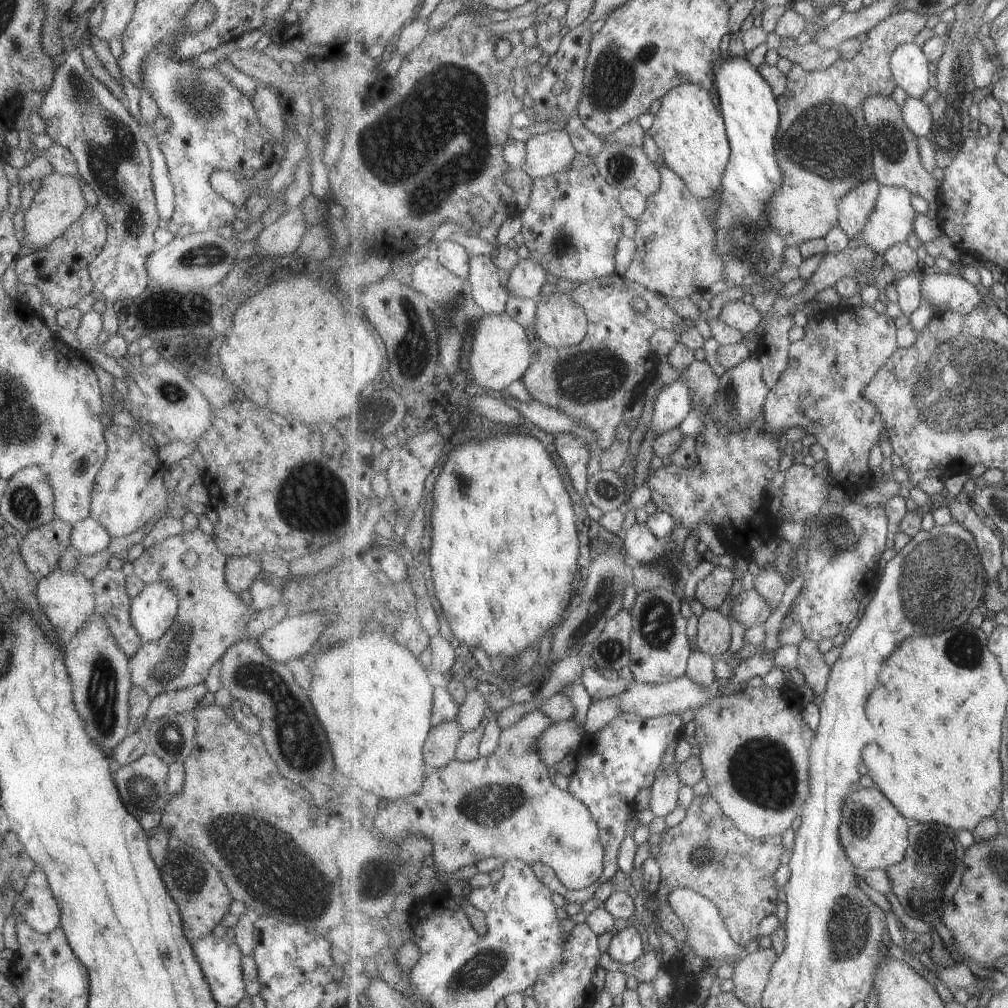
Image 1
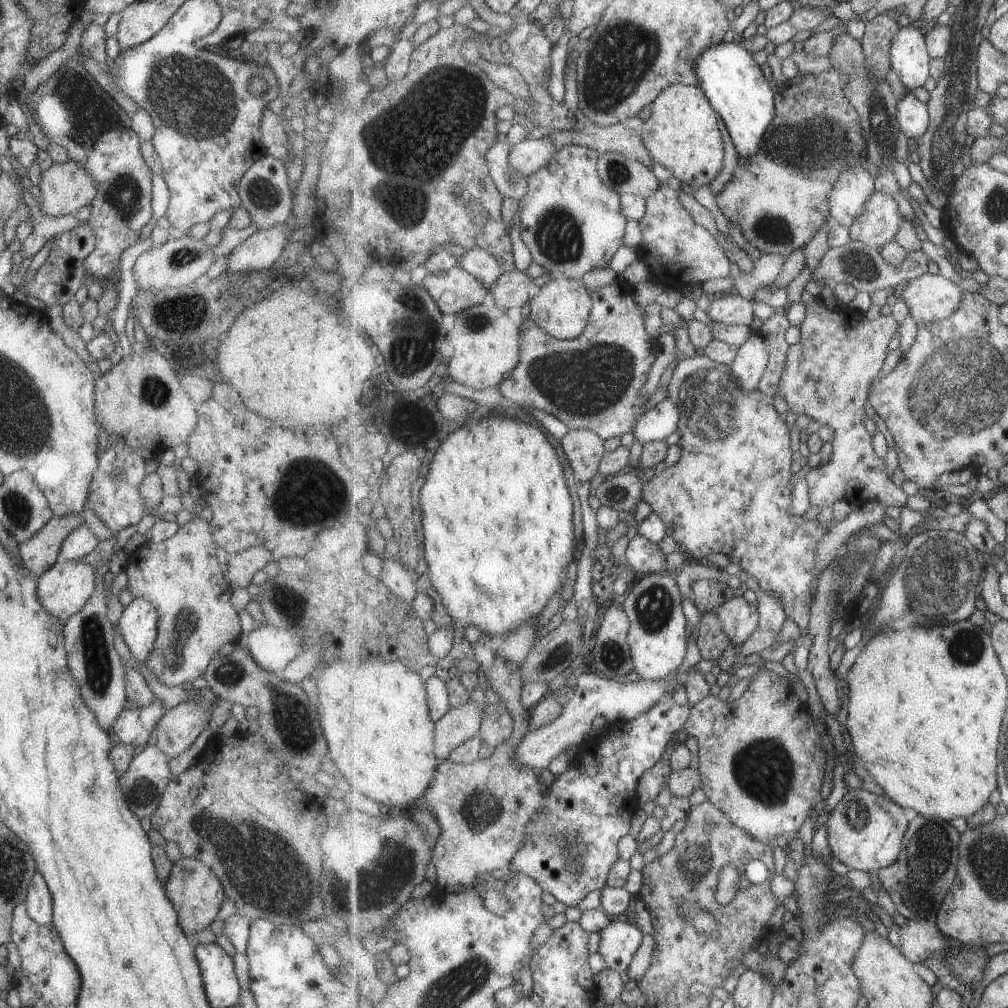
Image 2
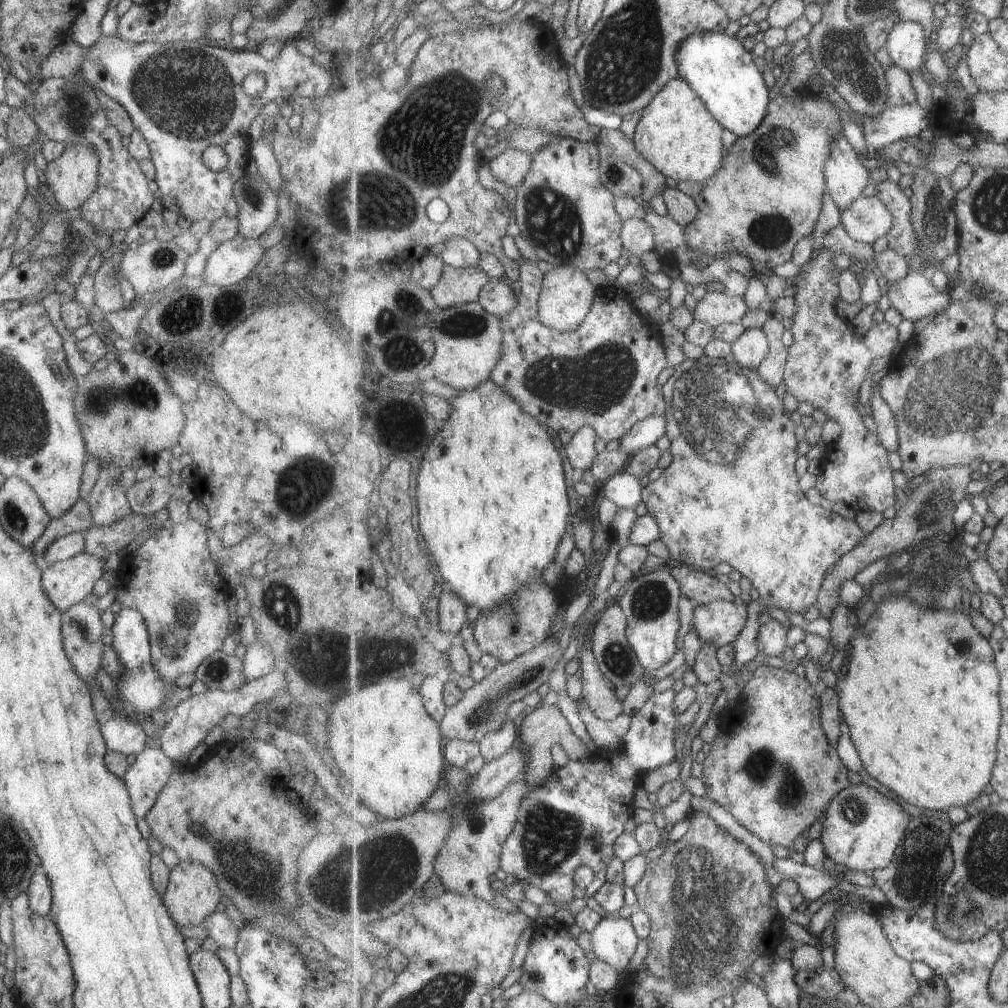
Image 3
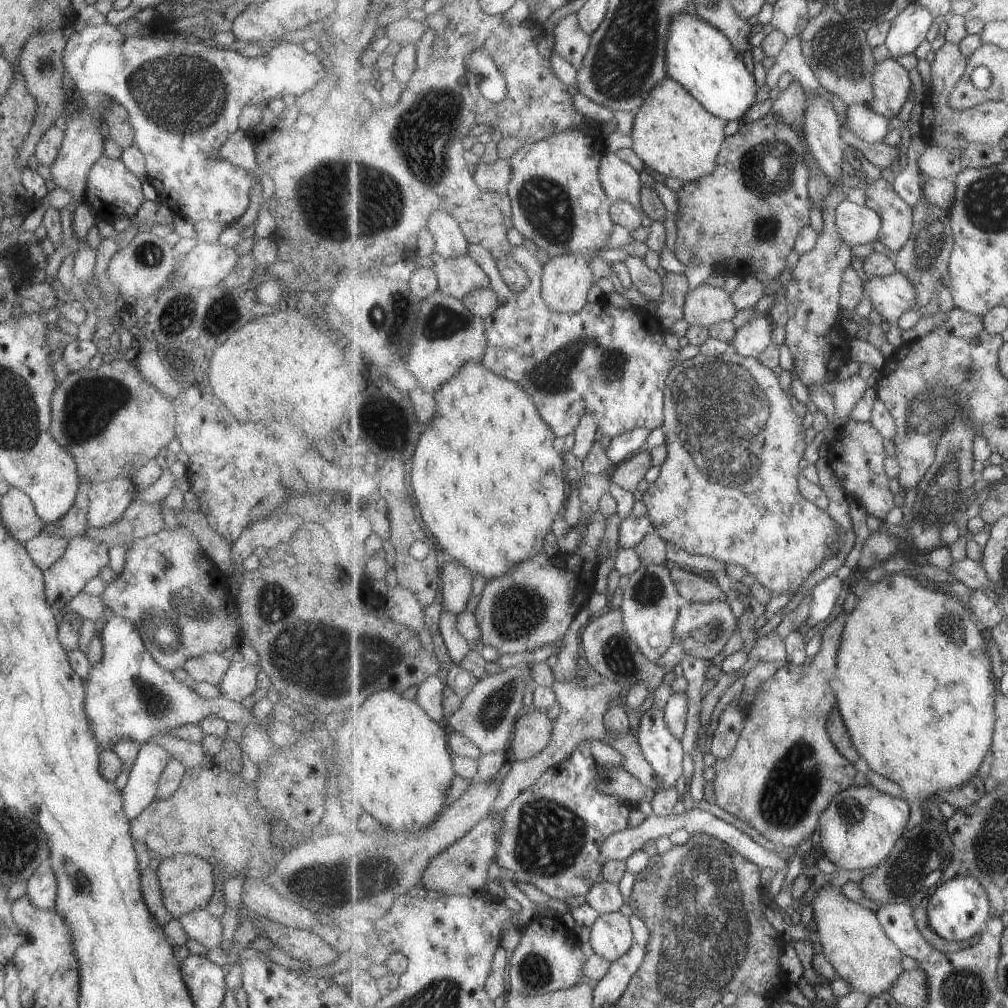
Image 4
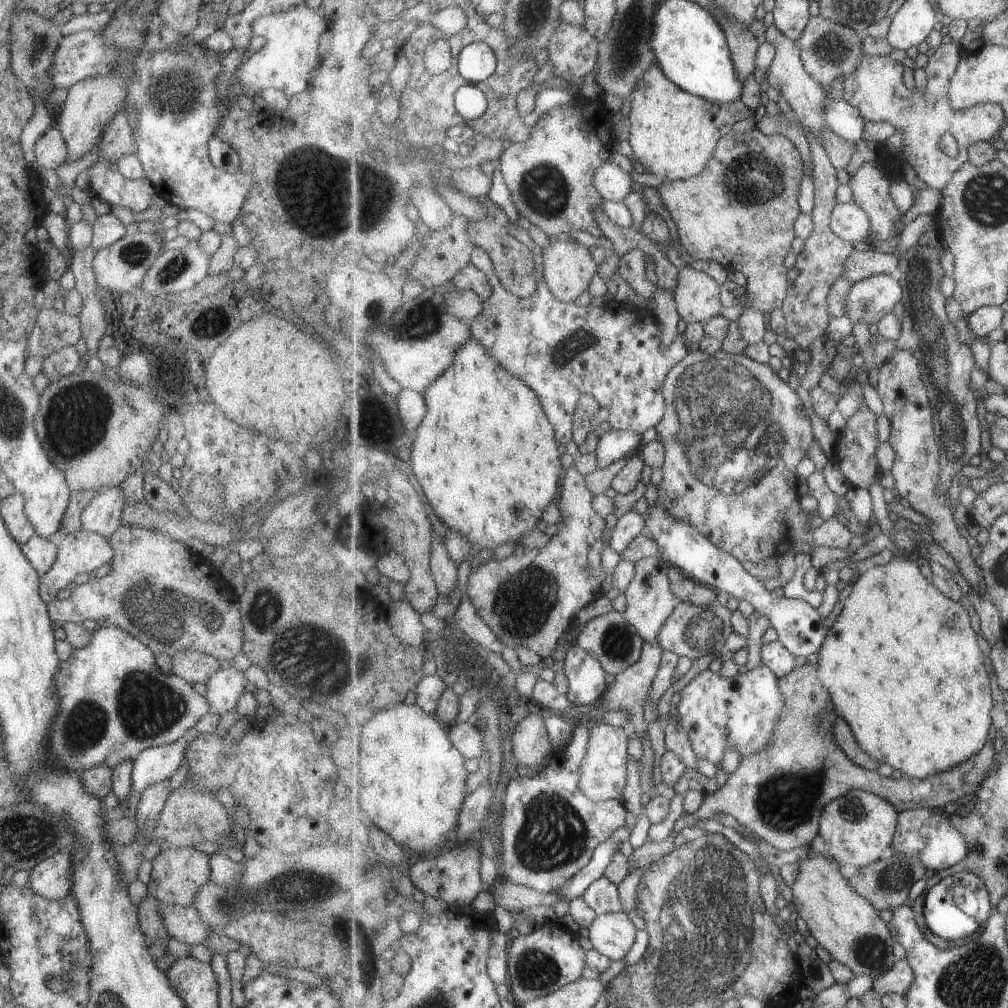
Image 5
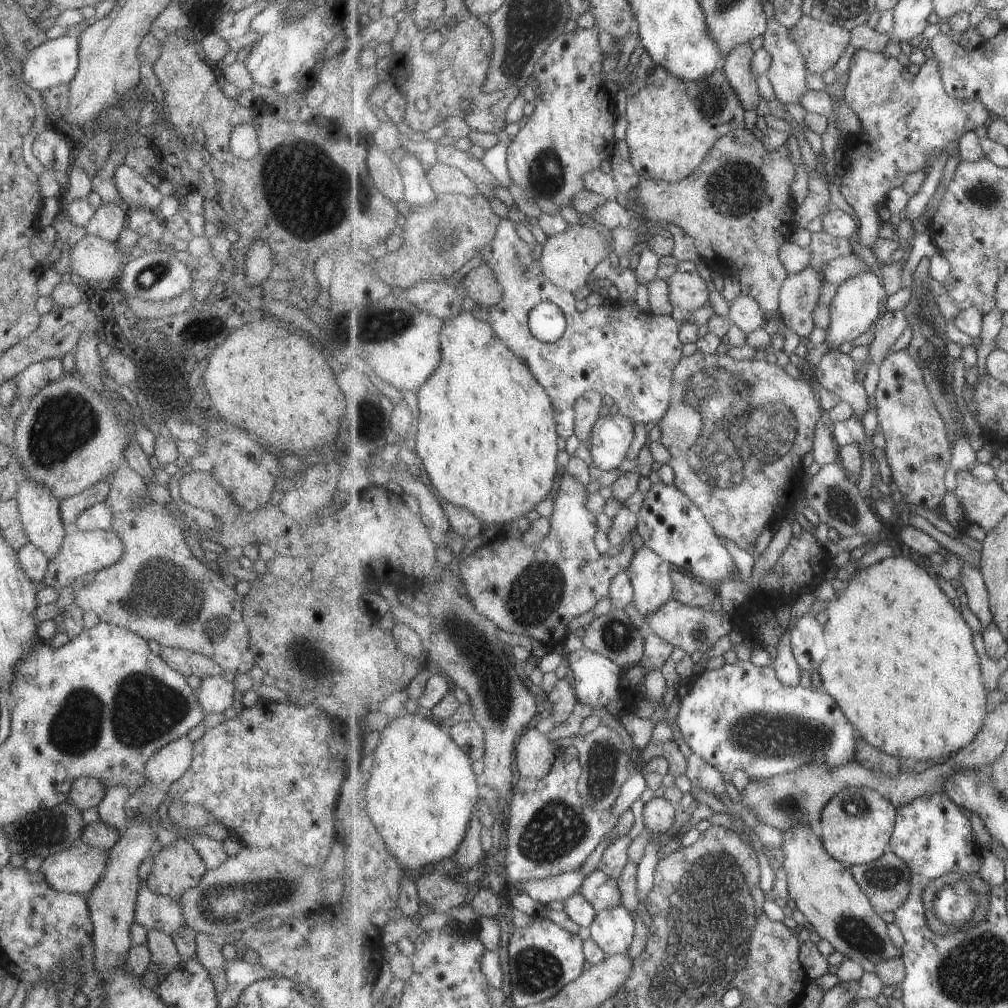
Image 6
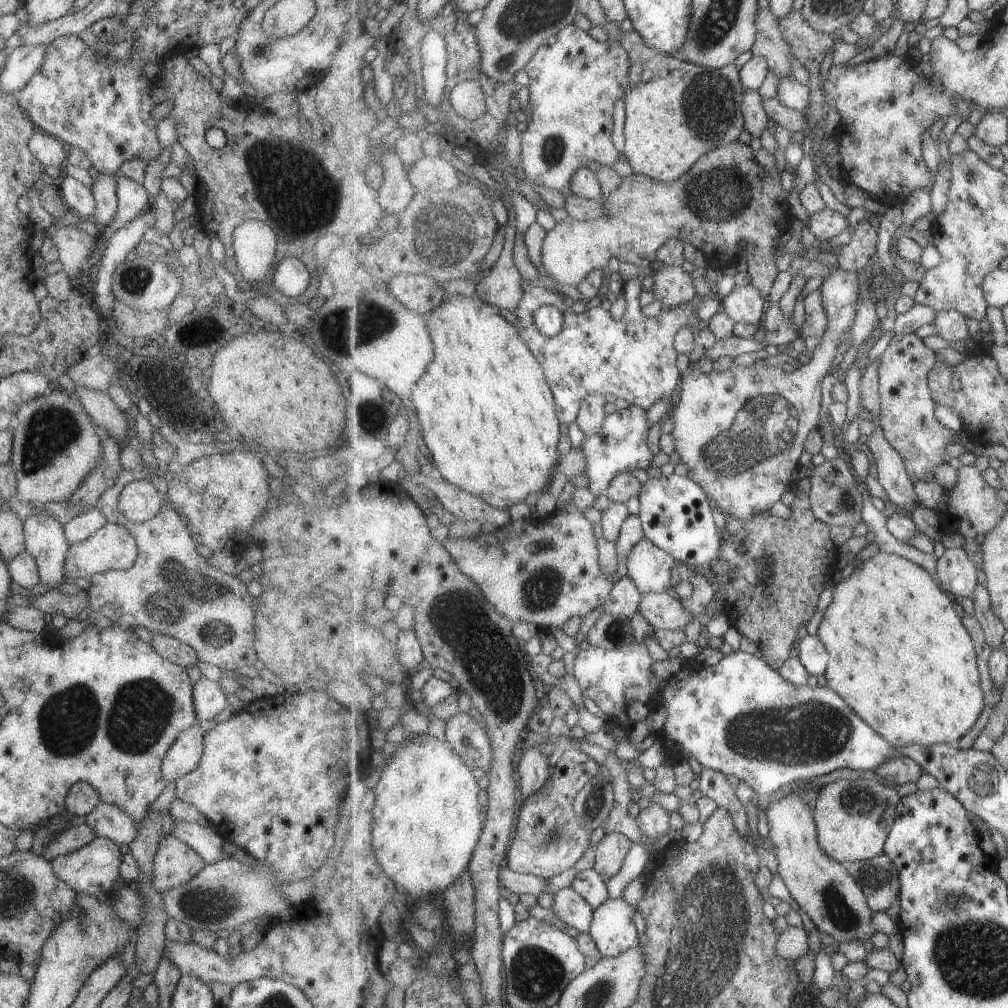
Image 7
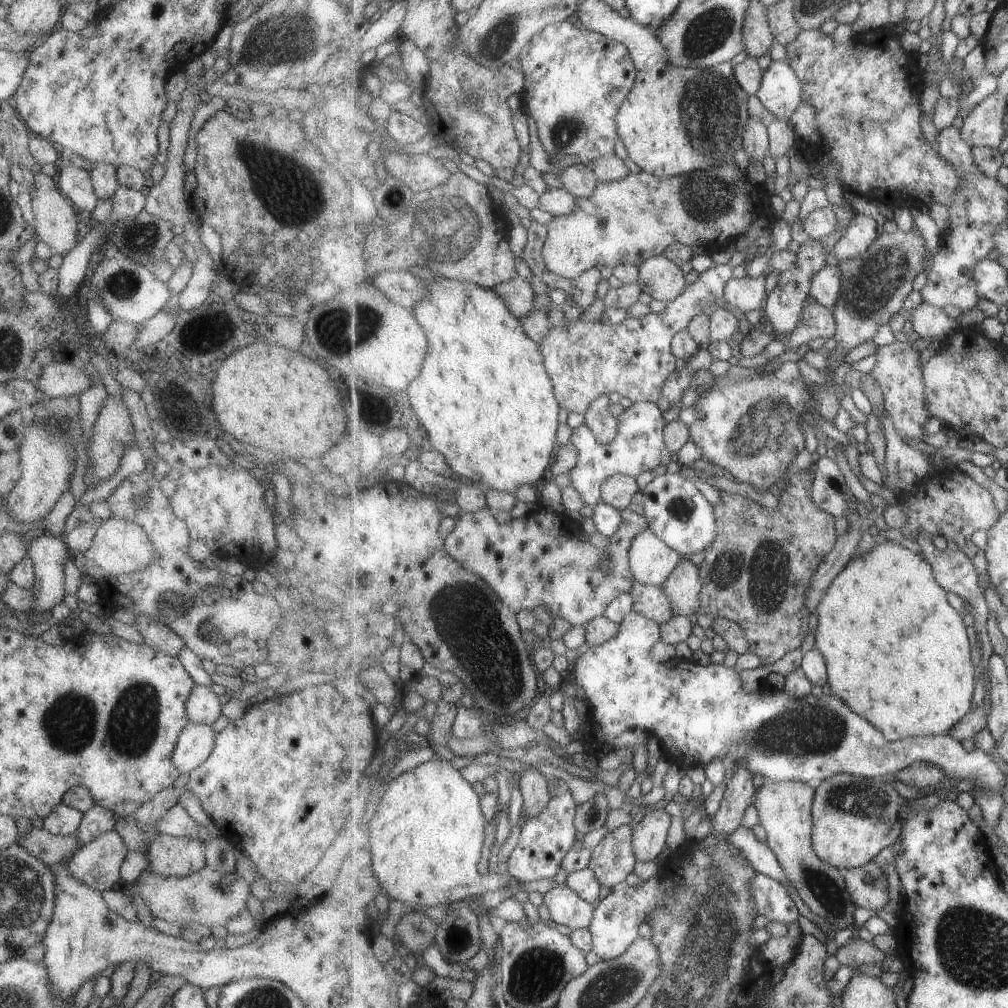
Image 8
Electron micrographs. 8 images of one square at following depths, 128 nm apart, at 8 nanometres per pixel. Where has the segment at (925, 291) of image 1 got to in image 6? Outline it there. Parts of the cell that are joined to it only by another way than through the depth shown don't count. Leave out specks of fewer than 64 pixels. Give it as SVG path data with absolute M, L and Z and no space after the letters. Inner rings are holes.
M864 271L839 286L838 296L835 296L833 307L831 308L832 322L825 338L831 346L828 352L838 349L843 342L853 341L864 332L867 332L867 330L870 330L878 322L882 313L886 312L886 305L891 296L881 278L875 272L870 271Z

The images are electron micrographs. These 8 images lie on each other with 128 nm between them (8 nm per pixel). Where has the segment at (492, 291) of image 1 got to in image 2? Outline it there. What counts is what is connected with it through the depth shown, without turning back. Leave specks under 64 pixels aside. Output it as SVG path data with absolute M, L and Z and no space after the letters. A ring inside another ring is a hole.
M478 247L473 248L471 251L467 250L466 254L460 257L459 266L481 280L484 288L488 291L488 298L491 298L492 289L505 274L497 258Z

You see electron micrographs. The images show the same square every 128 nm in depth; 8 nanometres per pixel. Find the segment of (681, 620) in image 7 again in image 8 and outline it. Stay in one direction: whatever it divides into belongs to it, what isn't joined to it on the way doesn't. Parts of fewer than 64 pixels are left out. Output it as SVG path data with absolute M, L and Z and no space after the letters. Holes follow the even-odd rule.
M637 580L633 584L631 596L633 596L634 610L657 621L660 625L671 620L675 615L671 598L667 596L663 587Z

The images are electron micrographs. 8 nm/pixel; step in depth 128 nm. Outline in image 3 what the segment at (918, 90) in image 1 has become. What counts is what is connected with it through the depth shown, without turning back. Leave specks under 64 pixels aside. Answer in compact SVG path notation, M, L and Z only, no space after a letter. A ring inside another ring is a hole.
M900 20L891 30L886 46L895 64L911 73L923 68L928 43L924 26L915 20Z

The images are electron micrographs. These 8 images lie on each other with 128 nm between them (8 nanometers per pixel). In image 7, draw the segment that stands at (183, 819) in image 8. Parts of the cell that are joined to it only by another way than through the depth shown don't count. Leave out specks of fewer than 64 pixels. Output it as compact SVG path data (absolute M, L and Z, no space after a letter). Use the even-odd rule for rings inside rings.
M171 820L174 824L170 835L180 842L188 845L205 865L218 862L222 859L222 844L224 842L218 836L213 826L199 826L196 823Z

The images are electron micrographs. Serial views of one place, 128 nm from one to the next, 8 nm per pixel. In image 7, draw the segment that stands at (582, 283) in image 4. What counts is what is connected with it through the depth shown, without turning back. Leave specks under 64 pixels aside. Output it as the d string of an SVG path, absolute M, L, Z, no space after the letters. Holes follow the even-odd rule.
M739 140L711 150L692 167L692 170L689 170L689 173L676 182L660 182L649 176L634 173L623 179L621 187L614 191L609 199L605 199L604 196L600 198L610 213L605 219L581 221L569 217L548 232L542 249L545 273L563 286L577 287L593 273L593 270L606 271L613 257L641 269L651 270L658 249L671 238L688 241L705 255L712 268L725 270L729 264L740 259L738 255L742 254L741 242L745 241L743 253L748 264L747 272L752 279L751 284L767 300L779 276L779 268L775 262L775 254L777 254L775 238L787 231L787 228L779 230L781 216L779 216L777 198L787 196L781 176L783 172L777 168L771 170L763 168L757 162L757 154L753 152L753 148Z

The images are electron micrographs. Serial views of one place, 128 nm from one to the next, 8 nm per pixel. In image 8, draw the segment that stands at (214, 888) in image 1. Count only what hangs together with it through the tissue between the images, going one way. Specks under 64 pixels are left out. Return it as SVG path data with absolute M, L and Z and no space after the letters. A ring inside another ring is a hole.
M157 833L146 851L148 867L157 876L188 876L205 867L204 840Z

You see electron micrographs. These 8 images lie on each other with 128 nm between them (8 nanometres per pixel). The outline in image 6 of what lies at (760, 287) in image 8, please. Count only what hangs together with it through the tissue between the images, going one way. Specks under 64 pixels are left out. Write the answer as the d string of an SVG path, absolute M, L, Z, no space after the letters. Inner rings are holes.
M739 294L730 302L729 318L745 334L761 328L767 321L768 315L751 296Z

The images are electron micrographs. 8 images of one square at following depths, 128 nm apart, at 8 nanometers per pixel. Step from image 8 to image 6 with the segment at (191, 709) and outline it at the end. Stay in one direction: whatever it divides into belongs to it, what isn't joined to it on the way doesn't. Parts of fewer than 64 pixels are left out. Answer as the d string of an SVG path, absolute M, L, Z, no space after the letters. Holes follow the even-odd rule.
M222 675L203 677L195 690L197 701L204 715L221 713L233 704L233 684Z

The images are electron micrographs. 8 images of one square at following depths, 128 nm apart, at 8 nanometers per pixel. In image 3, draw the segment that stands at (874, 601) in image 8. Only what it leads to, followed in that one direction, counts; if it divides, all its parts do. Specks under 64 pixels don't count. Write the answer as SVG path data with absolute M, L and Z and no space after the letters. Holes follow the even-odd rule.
M893 593L887 594L881 602L876 604L876 610L863 627L857 628L851 643L853 658L850 658L849 674L847 676L838 675L835 686L840 691L841 710L849 727L852 742L855 744L860 760L868 774L883 786L887 786L901 800L918 808L927 808L927 811L933 810L933 812L943 813L953 806L965 809L969 802L973 802L975 798L979 798L983 794L985 786L991 782L991 774L997 760L998 740L1004 714L1001 706L1002 680L990 640L973 626L971 618L967 614L963 614L959 607L955 610L927 610L925 606L919 606L917 602L913 602L906 593L901 595Z

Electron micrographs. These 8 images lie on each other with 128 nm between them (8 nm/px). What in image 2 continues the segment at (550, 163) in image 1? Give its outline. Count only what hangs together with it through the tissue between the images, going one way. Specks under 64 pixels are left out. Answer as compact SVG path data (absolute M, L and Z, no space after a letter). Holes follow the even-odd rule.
M549 139L521 140L512 146L510 162L517 171L529 178L548 166L561 149Z

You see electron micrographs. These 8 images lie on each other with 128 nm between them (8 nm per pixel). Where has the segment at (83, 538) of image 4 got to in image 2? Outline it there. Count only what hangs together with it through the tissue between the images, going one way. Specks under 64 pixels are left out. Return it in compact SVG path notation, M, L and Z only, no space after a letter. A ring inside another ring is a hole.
M58 559L41 577L36 578L36 596L38 604L46 614L65 622L85 605L95 587L95 570L83 562Z

